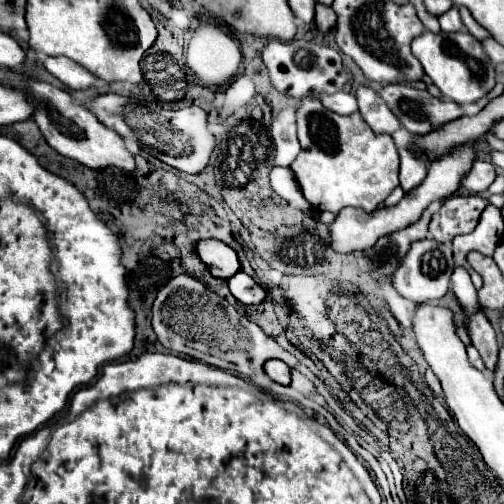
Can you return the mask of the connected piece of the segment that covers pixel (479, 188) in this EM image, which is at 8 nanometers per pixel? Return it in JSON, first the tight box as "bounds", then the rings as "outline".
{"bounds":[463,161,497,193],"outline":[[[475,161],[473,169],[465,175],[463,187],[467,187],[471,193],[483,193],[489,189],[489,185],[495,181],[497,169],[489,161]]]}

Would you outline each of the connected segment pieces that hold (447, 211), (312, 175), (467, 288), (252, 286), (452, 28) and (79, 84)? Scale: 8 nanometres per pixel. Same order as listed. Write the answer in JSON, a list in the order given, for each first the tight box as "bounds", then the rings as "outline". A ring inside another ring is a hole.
[{"bounds":[429,195,489,243],"outline":[[[453,195],[447,197],[441,209],[429,223],[429,233],[437,243],[451,243],[453,237],[471,233],[479,223],[481,211],[489,205],[481,195]]]},{"bounds":[291,97,399,213],"outline":[[[303,97],[301,105],[295,113],[297,119],[297,137],[301,143],[301,153],[291,163],[295,179],[303,191],[303,197],[317,211],[333,211],[339,213],[343,207],[361,207],[365,211],[375,211],[387,195],[399,185],[399,155],[391,135],[373,133],[369,125],[365,125],[359,111],[351,115],[337,115],[321,105],[319,99]]]},{"bounds":[451,267,481,315],"outline":[[[457,267],[457,269],[453,271],[453,275],[451,275],[451,291],[453,291],[453,295],[457,297],[461,309],[463,309],[467,315],[481,311],[479,299],[477,299],[477,289],[471,287],[469,273],[467,273],[463,267]]]},{"bounds":[227,271,267,305],"outline":[[[243,271],[235,273],[227,283],[229,283],[231,295],[243,305],[259,305],[259,301],[265,301],[265,297],[267,297],[267,291],[259,283],[255,283],[253,277],[249,277]]]},{"bounds":[439,7,465,33],"outline":[[[451,7],[445,15],[439,15],[439,23],[441,23],[441,31],[445,31],[445,33],[465,31],[465,27],[463,27],[463,23],[461,23],[461,17],[459,17],[457,7]]]},{"bounds":[45,57,97,89],"outline":[[[47,57],[45,69],[69,89],[89,89],[95,87],[97,81],[95,75],[91,75],[85,67],[77,65],[67,57]]]}]

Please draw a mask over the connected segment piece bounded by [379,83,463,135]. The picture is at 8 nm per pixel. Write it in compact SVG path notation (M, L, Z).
M385 85L379 95L401 125L413 135L427 135L441 129L445 123L463 117L463 109L455 101L443 101L407 85Z

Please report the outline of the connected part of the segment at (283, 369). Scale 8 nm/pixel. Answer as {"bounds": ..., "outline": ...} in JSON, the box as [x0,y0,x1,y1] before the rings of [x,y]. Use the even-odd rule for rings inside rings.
{"bounds":[265,359,291,385],"outline":[[[271,359],[265,363],[265,373],[275,381],[275,383],[281,383],[281,385],[289,385],[291,383],[291,369],[279,361],[279,359]]]}

